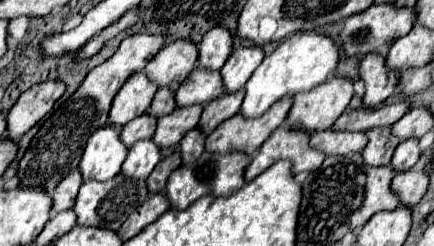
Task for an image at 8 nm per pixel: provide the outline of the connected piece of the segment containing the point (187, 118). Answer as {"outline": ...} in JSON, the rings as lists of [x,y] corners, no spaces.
{"outline":[[[176,108],[172,114],[158,120],[156,132],[152,136],[154,144],[162,148],[176,146],[200,120],[202,108]]]}

